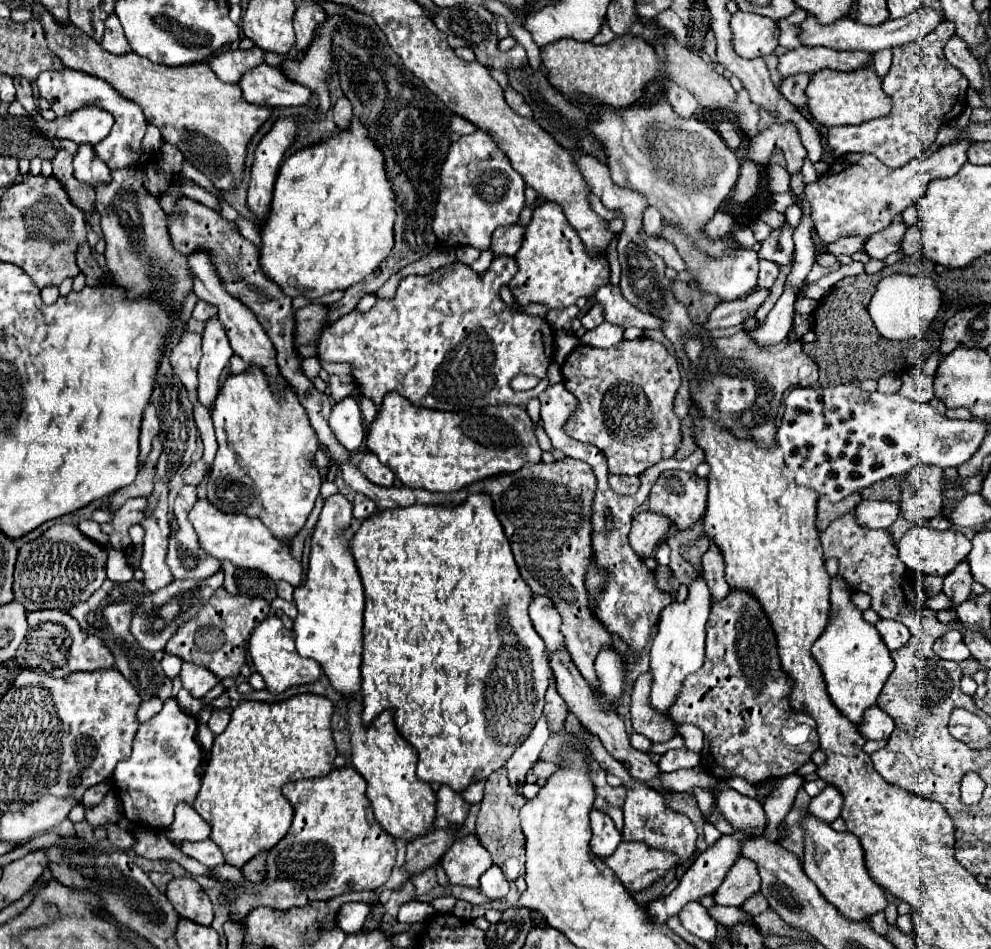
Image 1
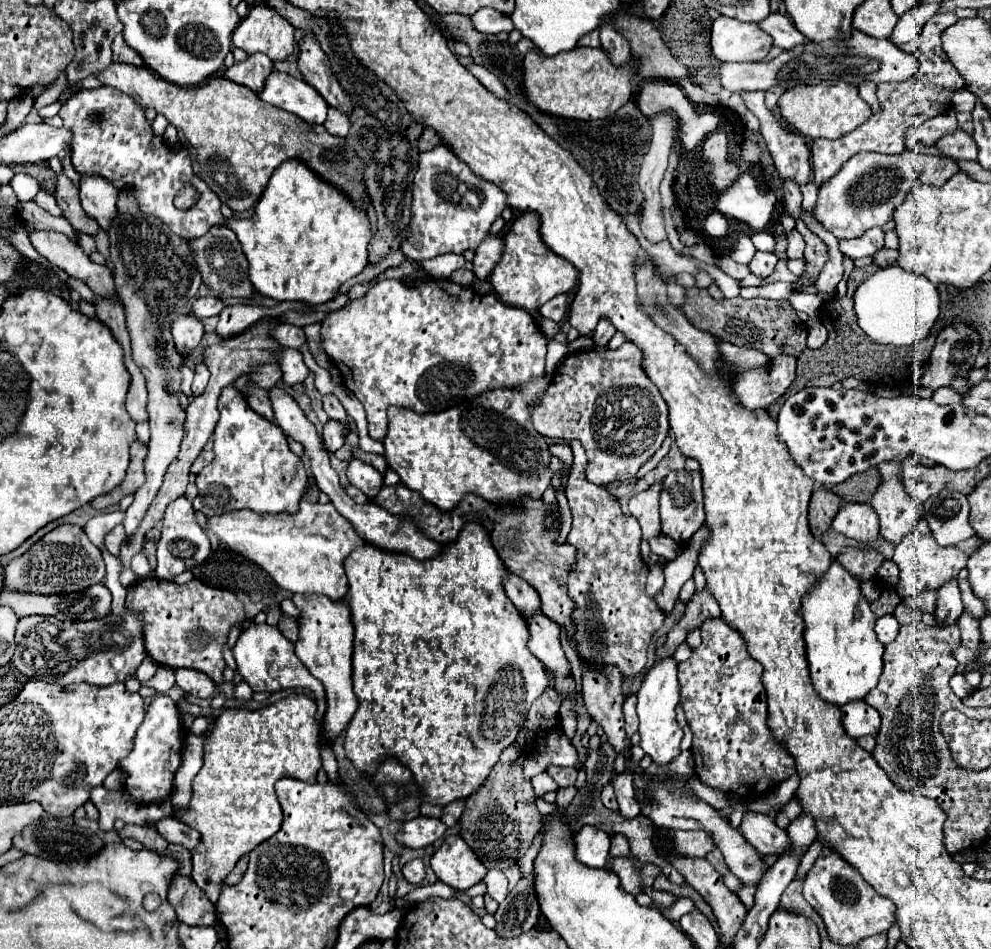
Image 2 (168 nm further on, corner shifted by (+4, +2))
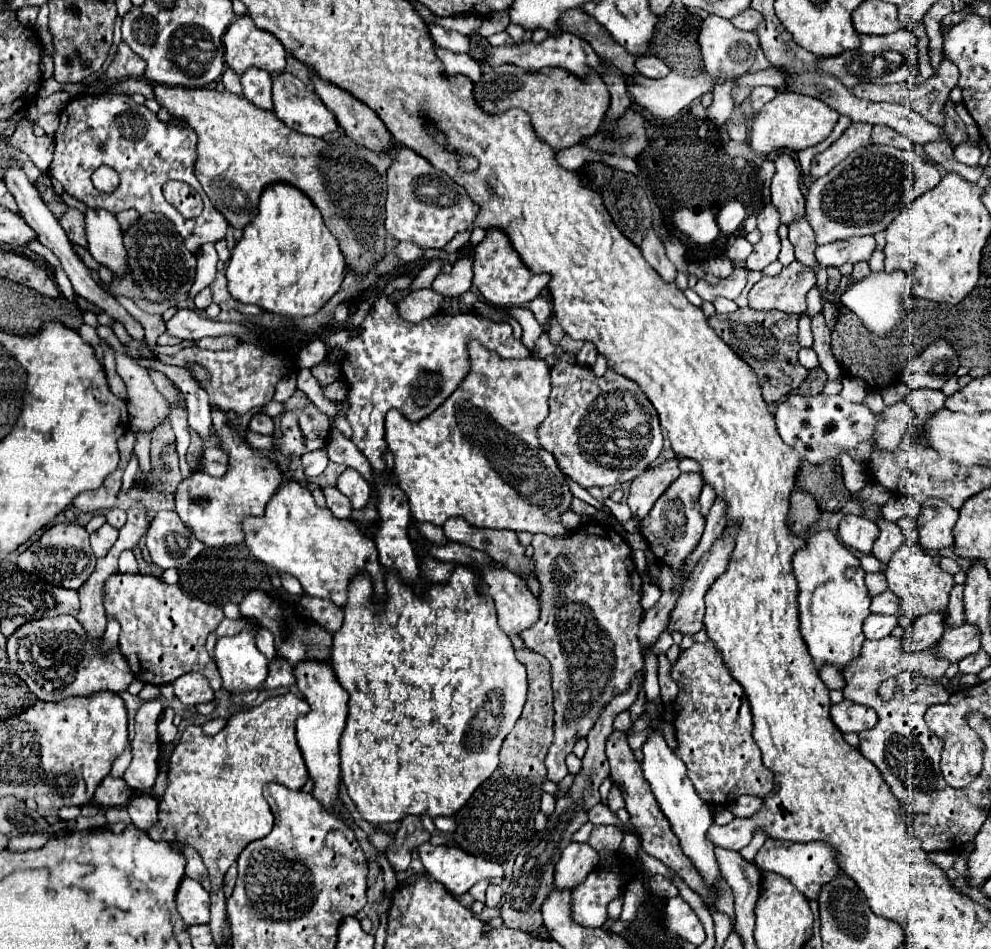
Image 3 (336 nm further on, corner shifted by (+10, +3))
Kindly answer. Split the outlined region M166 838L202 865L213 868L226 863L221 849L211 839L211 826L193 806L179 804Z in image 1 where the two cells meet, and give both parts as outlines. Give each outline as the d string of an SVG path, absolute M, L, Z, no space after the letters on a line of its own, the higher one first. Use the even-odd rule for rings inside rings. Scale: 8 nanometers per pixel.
M179 804L170 828L165 832L166 838L179 846L182 841L205 841L211 838L211 826L193 806Z
M211 838L205 841L182 841L179 845L181 851L193 860L198 861L202 865L213 868L214 866L222 866L226 863L221 849L216 846Z

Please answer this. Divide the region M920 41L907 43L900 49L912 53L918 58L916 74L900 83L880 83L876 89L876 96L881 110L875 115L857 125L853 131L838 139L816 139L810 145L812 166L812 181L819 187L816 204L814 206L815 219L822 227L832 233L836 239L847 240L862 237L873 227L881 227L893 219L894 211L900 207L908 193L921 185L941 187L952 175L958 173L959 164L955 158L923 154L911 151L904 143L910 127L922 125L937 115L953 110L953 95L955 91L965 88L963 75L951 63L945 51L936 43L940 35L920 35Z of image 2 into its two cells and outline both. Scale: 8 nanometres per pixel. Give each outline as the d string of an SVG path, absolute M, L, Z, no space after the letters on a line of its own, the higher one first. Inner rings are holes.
M920 35L920 41L907 43L900 49L912 53L918 58L916 74L900 83L880 83L876 89L876 96L881 110L875 115L857 125L853 131L838 139L816 139L810 145L812 166L812 181L821 187L832 179L842 165L853 156L861 152L876 152L882 154L899 154L905 151L905 136L910 127L922 125L937 115L953 110L953 95L955 91L965 88L963 75L951 63L945 51L936 43L940 35Z
M905 149L899 154L882 154L876 152L861 152L848 159L840 171L818 188L817 200L814 206L815 219L822 227L832 233L836 239L847 240L862 237L873 227L881 227L893 219L894 211L900 207L908 193L921 185L941 187L952 175L958 173L959 164L955 158L923 154L919 151Z

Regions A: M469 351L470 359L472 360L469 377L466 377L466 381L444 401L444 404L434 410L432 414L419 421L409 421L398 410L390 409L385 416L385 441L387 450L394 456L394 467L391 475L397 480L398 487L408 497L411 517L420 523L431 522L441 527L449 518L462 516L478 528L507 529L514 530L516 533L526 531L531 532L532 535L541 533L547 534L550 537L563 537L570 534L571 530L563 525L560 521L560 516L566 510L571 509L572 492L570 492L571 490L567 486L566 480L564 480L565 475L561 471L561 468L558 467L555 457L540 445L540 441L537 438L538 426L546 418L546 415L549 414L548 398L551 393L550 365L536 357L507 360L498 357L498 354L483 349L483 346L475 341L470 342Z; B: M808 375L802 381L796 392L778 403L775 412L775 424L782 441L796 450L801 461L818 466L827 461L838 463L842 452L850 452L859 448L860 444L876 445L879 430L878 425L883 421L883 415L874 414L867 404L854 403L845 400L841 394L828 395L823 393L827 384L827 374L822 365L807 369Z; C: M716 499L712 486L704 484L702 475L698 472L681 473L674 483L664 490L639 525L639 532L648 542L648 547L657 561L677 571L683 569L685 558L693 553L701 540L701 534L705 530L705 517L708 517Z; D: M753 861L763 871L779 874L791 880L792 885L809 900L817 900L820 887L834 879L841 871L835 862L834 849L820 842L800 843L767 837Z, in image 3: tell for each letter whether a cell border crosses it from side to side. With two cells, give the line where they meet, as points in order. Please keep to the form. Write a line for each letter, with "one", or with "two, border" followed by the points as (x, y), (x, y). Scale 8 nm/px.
A: one
B: two, border (796, 392), (807, 395), (822, 393)
C: two, border (703, 483), (700, 488), (698, 504), (700, 513), (704, 517)
D: one

